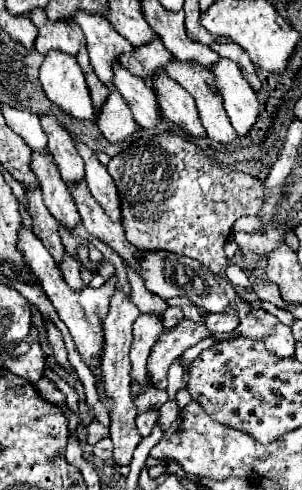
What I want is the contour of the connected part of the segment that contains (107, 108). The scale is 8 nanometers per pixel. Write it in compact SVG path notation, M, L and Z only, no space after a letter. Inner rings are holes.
M117 90L111 92L101 114L97 116L97 126L111 144L123 142L139 130L139 124L135 122L131 110L127 108L127 102L123 100L123 96L119 96Z

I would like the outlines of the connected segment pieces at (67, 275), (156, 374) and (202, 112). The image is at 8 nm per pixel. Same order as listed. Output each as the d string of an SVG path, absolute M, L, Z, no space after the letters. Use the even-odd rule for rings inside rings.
M65 254L63 262L59 264L59 270L61 270L63 278L69 282L69 286L71 286L71 288L79 290L79 288L83 288L83 286L85 286L85 284L81 282L81 276L79 276L79 262L77 262L75 258L71 258L69 254Z
M183 320L173 330L163 330L159 340L153 344L151 354L147 358L147 370L151 376L151 384L159 390L167 386L167 372L169 366L191 346L199 340L207 338L209 330L203 322L187 322Z
M177 60L167 64L165 70L195 98L199 118L211 140L219 144L231 144L233 140L239 138L223 108L223 96L219 96L215 88L215 78L211 76L211 70Z

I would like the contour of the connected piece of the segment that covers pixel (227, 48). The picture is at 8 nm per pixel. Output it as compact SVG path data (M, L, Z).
M227 42L227 44L211 44L211 50L215 50L221 58L233 60L233 62L241 68L241 72L243 72L243 76L247 78L247 82L251 84L251 88L253 88L255 92L261 90L261 80L259 80L259 76L257 76L257 70L255 70L251 58L247 56L247 52L245 52L239 44L235 44L235 42Z

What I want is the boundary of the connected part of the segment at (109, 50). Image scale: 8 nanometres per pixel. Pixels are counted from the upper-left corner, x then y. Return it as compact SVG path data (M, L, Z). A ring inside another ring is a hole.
M77 12L75 22L81 26L87 38L87 50L89 50L89 58L95 74L109 90L115 90L113 64L119 62L121 54L133 52L133 46L123 36L119 36L115 28L111 28L109 20L101 16Z

